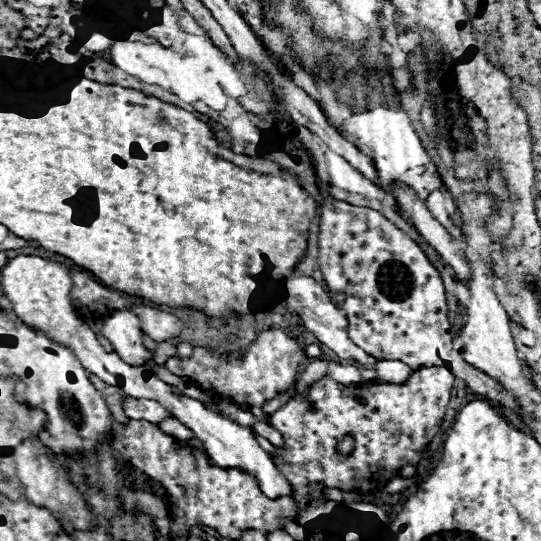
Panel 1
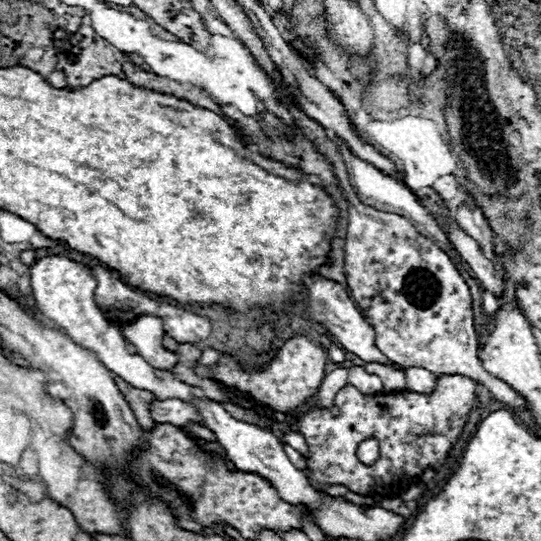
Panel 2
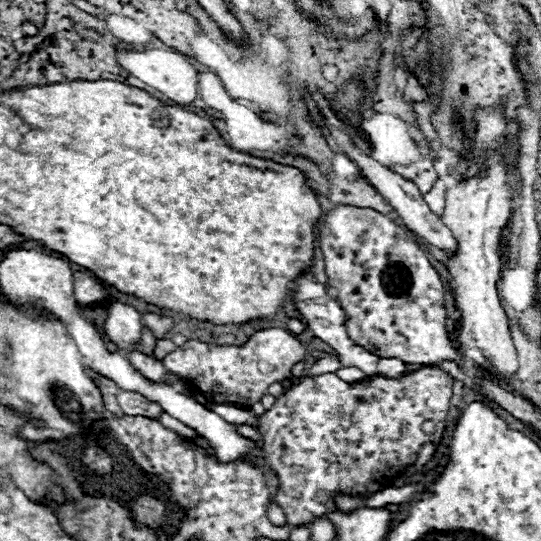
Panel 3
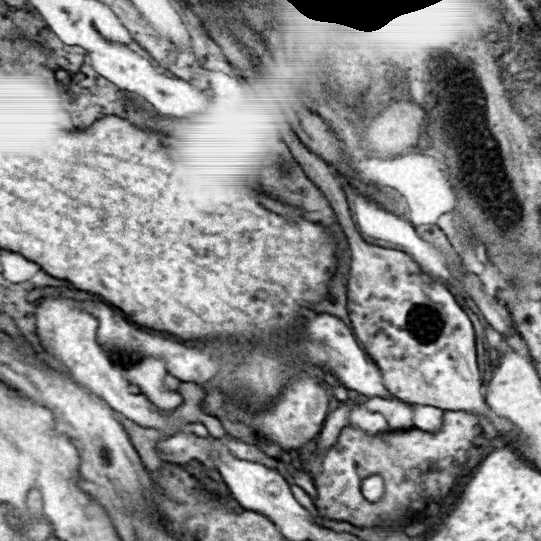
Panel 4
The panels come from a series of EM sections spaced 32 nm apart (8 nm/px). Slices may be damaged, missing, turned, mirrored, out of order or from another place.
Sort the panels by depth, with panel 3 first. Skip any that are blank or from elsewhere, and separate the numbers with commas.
3, 1, 2, 4

